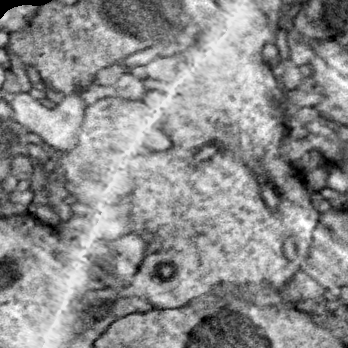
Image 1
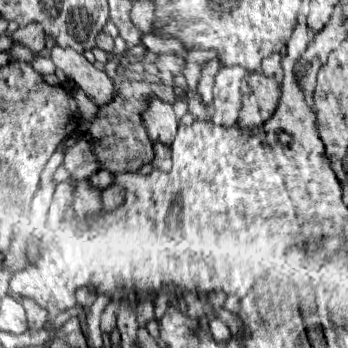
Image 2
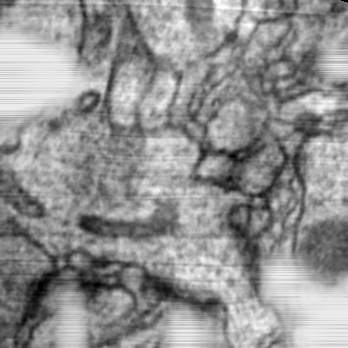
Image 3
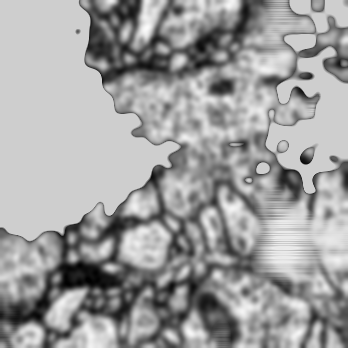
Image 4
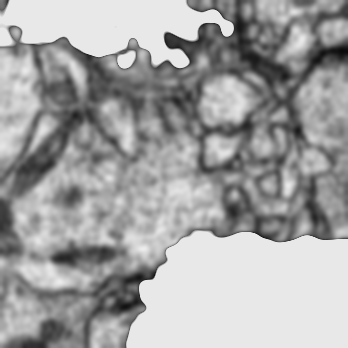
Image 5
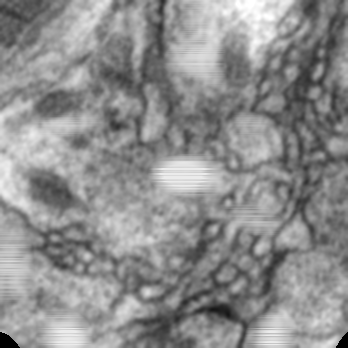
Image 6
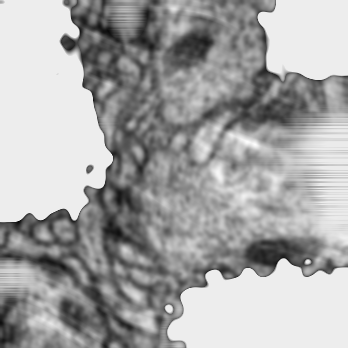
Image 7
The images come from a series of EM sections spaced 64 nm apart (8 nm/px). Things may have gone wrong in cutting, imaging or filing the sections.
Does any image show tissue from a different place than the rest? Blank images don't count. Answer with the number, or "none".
none

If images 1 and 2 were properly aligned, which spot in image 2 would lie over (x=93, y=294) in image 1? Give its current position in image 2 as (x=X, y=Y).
(x=286, y=66)

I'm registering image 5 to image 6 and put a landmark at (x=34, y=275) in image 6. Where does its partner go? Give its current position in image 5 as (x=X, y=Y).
(x=108, y=331)

